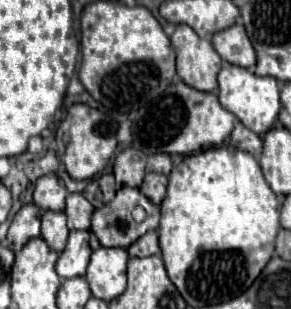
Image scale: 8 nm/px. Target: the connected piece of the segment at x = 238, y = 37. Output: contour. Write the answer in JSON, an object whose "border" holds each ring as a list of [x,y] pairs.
{"border":[[[234,24],[222,32],[216,32],[212,36],[212,46],[220,54],[222,60],[242,66],[242,68],[252,68],[256,64],[256,54],[254,48],[246,36],[246,30],[242,24]]]}

